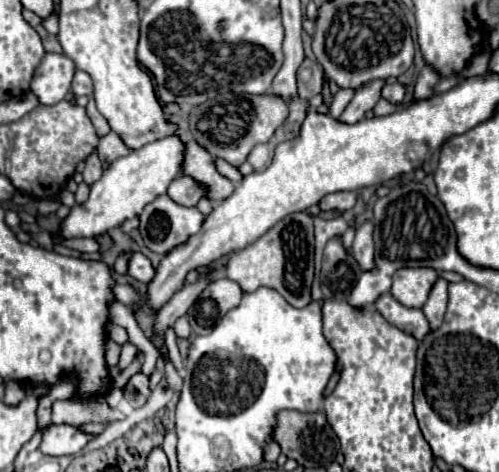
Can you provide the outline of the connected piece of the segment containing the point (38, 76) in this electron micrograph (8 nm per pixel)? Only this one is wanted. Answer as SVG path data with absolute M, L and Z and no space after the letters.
M45 54L33 74L31 90L41 104L57 104L71 90L75 64L65 54Z

